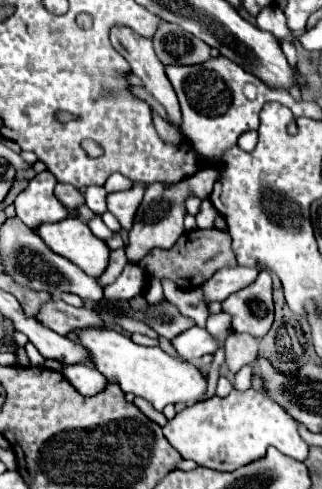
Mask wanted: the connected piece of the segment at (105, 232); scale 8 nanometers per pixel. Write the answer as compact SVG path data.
M94 215L90 221L88 221L88 227L92 229L92 233L96 233L98 235L98 239L102 239L102 241L106 241L106 239L110 239L114 233L102 223L102 217L100 215Z

